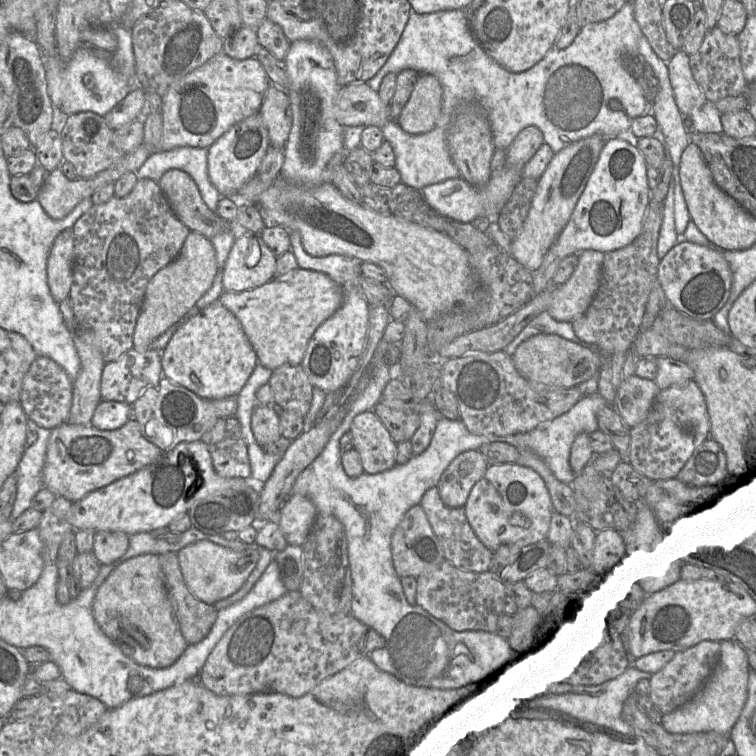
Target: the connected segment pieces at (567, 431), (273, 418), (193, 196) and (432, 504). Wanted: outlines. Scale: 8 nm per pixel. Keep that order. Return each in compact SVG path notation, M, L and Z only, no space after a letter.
M598 393L583 396L568 412L553 421L540 425L528 433L498 437L497 442L507 443L517 449L529 449L541 457L553 475L563 484L570 485L576 478L570 466L570 451L576 436L580 433L591 434L597 431L597 413L604 406L609 405Z
M257 405L252 413L251 428L257 443L263 447L279 441L280 418L272 405Z
M179 169L166 171L159 186L178 219L191 231L208 239L229 228L229 223L211 211L191 176Z
M437 487L430 488L423 495L420 506L424 510L431 528L440 542L444 556L454 567L468 572L483 574L491 572L494 553L476 536L463 508L449 508L441 500Z

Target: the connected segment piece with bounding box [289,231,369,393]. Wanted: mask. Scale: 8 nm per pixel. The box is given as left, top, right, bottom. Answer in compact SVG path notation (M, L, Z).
M289 231L291 250L299 268L327 274L341 288L343 301L339 309L325 320L309 340L301 366L310 383L326 393L342 388L356 371L363 352L368 330L369 304L360 290L361 263L355 258L344 255L314 257L309 255L302 244L300 233Z

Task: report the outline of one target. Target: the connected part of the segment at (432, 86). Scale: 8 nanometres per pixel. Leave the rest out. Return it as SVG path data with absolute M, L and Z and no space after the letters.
M420 73L397 122L409 134L427 133L436 127L442 102L443 87L438 78L429 73Z

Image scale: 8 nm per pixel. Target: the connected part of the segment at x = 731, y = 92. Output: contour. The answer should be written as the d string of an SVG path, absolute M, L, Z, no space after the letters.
M716 26L708 31L700 49L690 56L692 75L709 102L715 104L726 97L736 97L746 93L748 83L743 75L740 54L737 36L724 33Z

